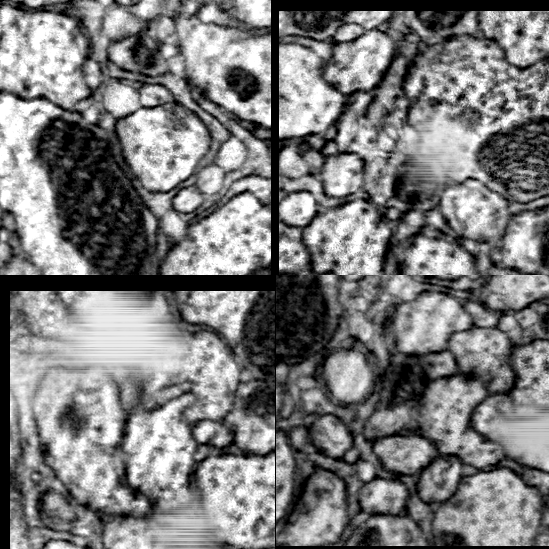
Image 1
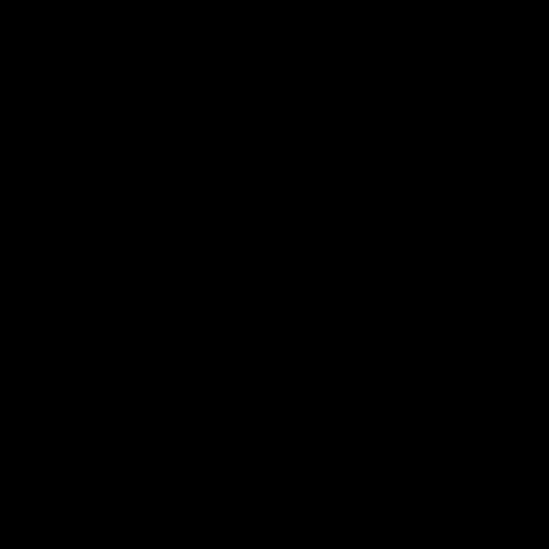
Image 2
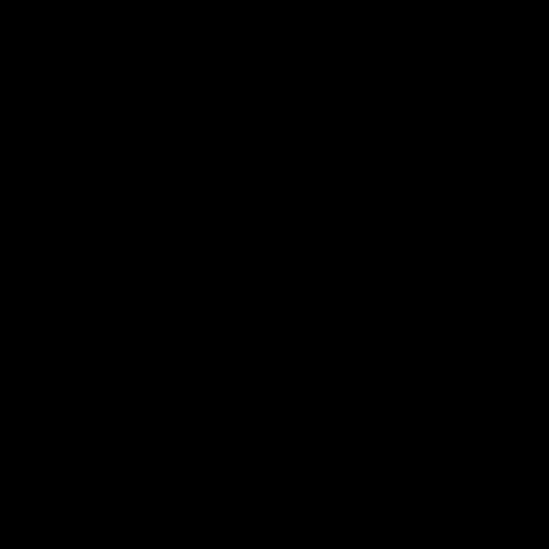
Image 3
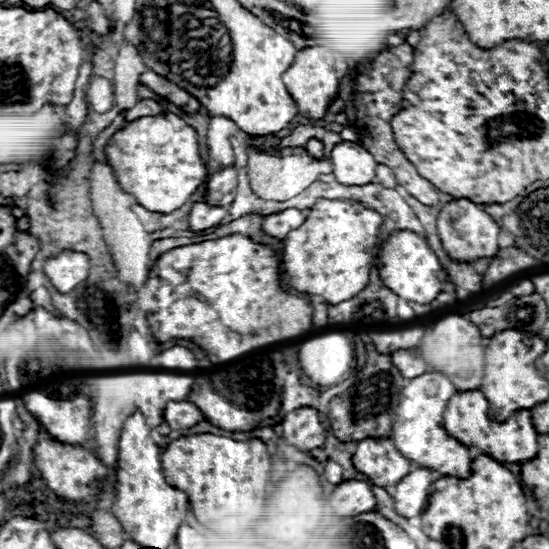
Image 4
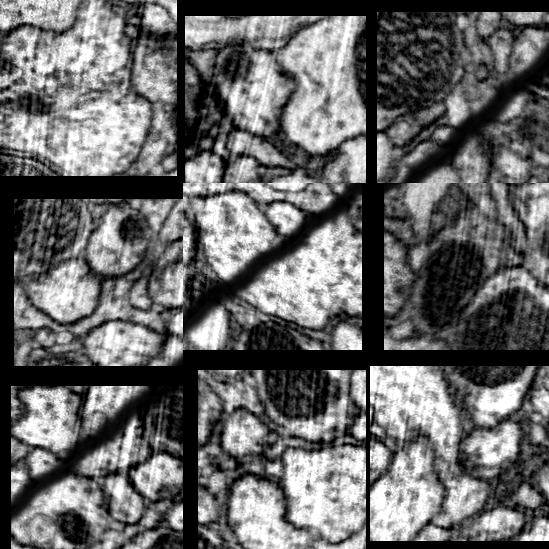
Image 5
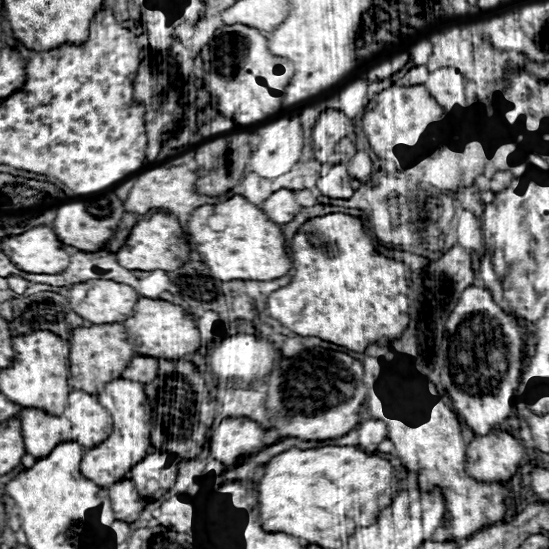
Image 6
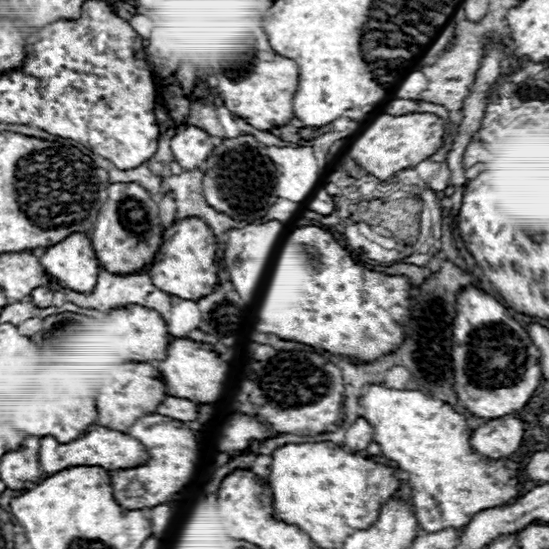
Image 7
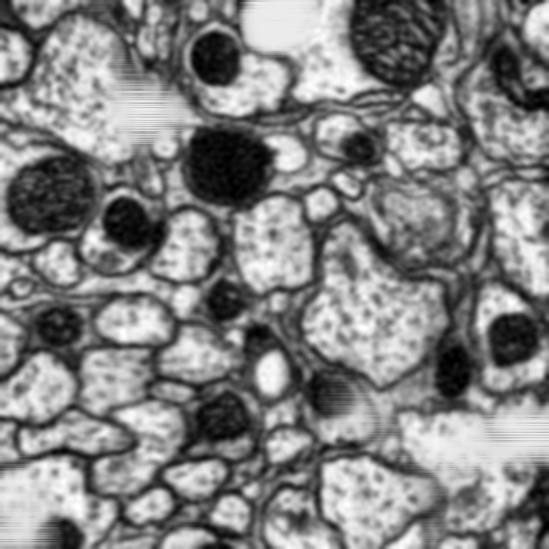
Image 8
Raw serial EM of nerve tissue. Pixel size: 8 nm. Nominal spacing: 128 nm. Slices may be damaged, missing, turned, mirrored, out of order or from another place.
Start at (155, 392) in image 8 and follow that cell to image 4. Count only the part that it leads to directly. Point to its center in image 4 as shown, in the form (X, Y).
(410, 363)

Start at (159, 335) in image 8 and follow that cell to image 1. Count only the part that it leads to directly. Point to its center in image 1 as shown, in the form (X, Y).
(515, 289)

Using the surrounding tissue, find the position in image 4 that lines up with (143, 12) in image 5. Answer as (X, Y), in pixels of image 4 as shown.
(392, 29)

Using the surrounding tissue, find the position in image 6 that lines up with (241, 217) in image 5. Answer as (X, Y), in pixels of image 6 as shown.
(228, 217)

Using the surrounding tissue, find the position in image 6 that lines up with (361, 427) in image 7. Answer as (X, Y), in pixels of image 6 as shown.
(378, 430)

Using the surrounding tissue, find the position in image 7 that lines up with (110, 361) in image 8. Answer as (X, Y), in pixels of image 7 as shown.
(132, 380)

